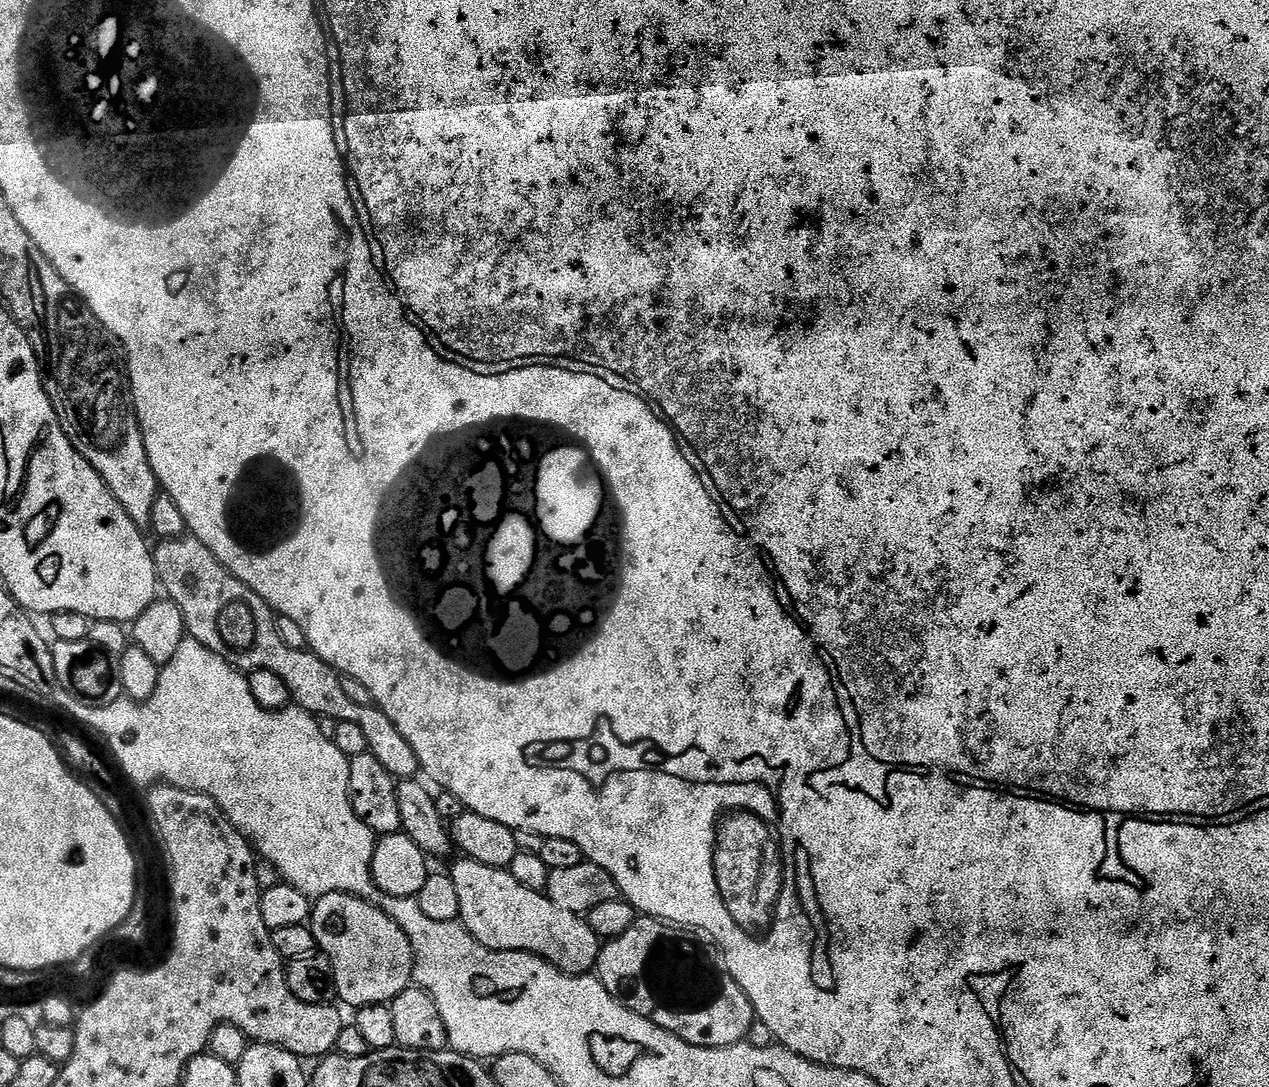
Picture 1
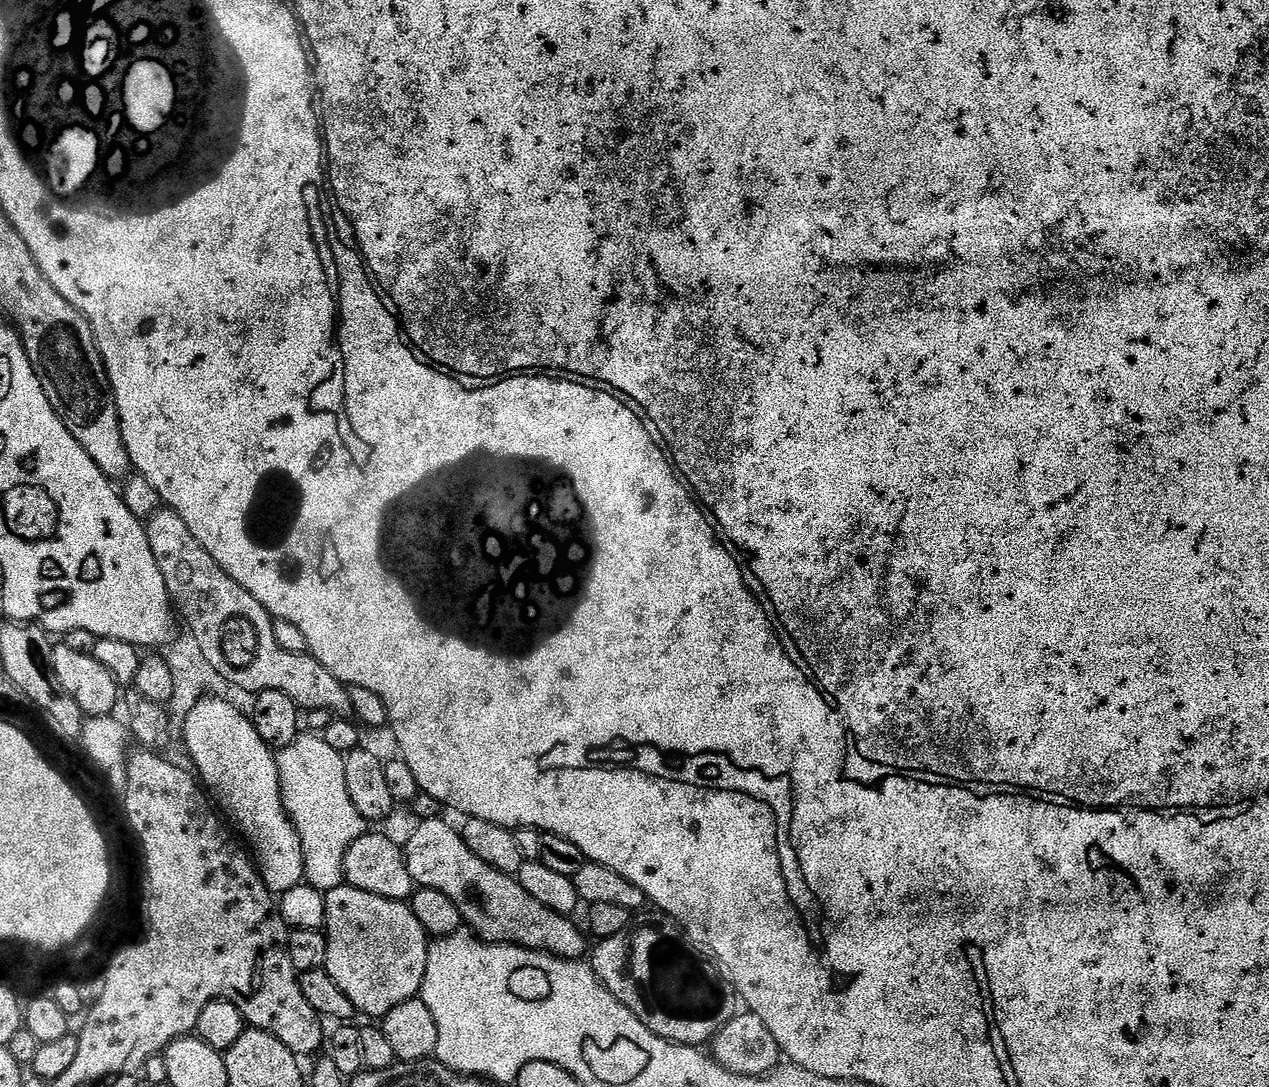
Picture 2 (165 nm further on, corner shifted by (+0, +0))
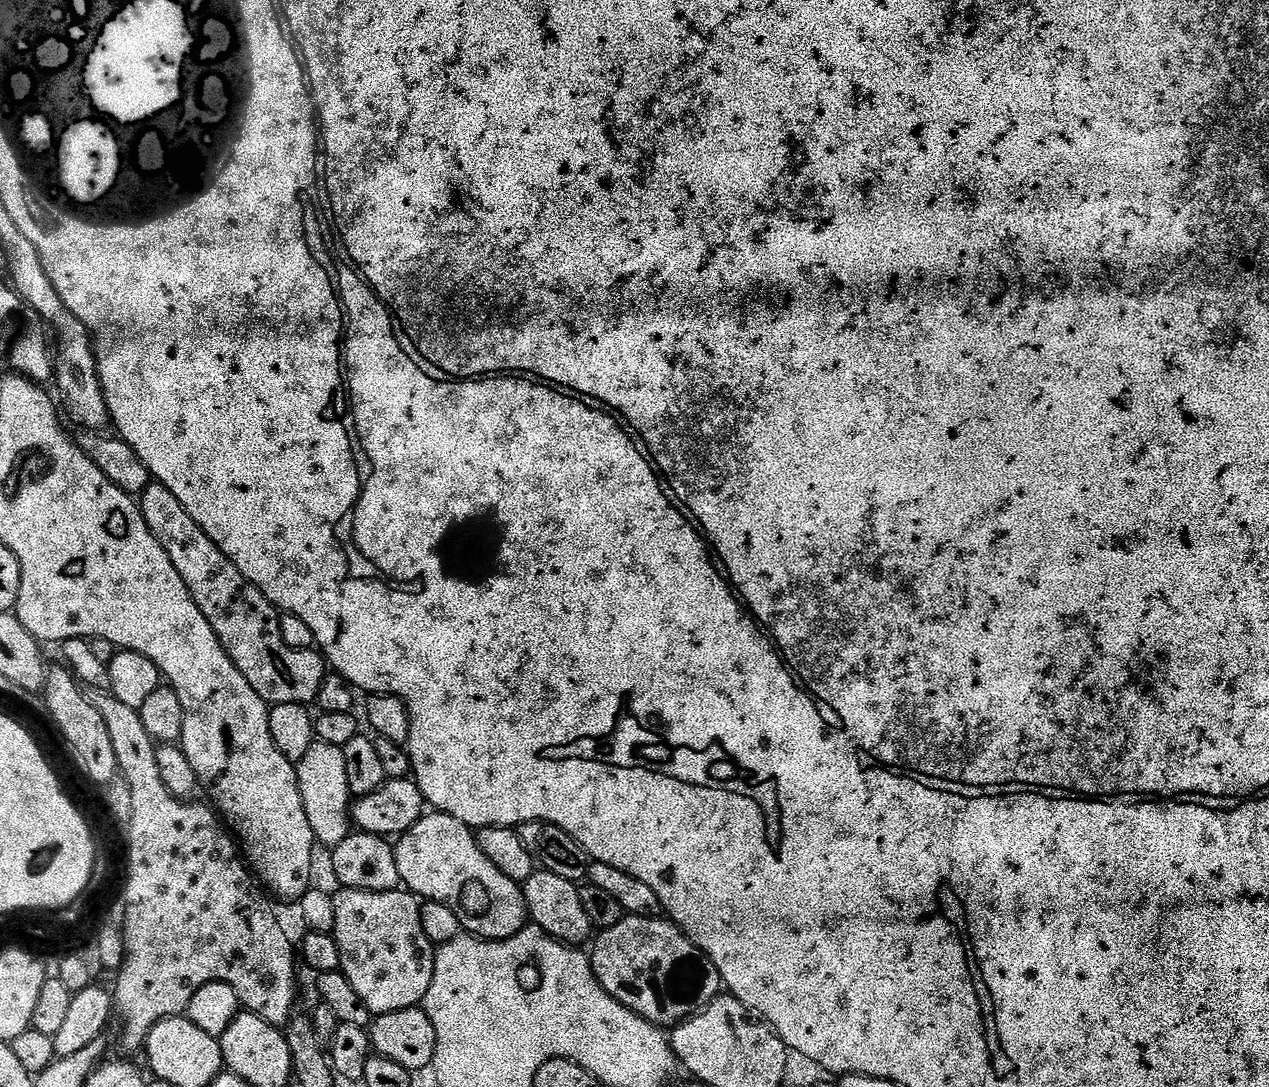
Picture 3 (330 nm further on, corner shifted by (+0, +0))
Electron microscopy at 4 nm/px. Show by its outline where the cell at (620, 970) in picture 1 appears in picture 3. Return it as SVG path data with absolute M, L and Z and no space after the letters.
M625 915L624 919L618 922L618 926L603 929L595 940L596 945L590 948L590 959L598 982L622 1006L626 1006L644 1020L649 1020L651 1024L675 1026L689 1016L695 1016L711 1000L721 995L722 981L714 962L710 962L704 951L694 946L694 942L690 942L690 938L686 938L683 932L667 919L651 920Z

